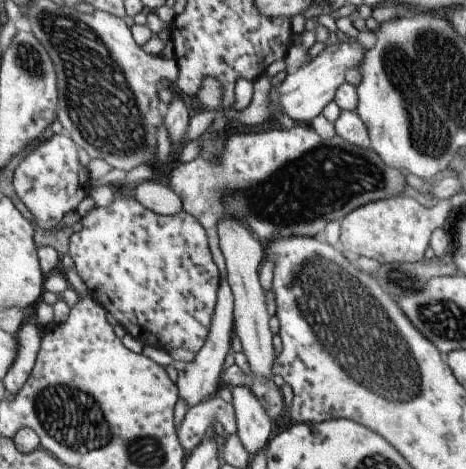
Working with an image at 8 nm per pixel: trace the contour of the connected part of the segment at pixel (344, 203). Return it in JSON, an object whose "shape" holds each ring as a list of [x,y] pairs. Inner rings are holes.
{"shape":[[[298,125],[290,129],[283,128],[268,128],[268,130],[262,130],[262,132],[248,132],[248,134],[232,134],[230,137],[226,138],[222,144],[223,151],[218,157],[215,157],[210,161],[207,157],[198,155],[195,159],[192,159],[187,163],[180,163],[178,166],[174,167],[171,170],[171,178],[168,180],[168,187],[170,187],[181,200],[181,210],[191,214],[197,221],[198,224],[202,225],[204,229],[207,245],[211,254],[211,259],[216,265],[219,278],[226,280],[226,271],[225,271],[225,262],[220,252],[218,243],[217,243],[217,232],[215,230],[215,224],[223,216],[231,216],[236,220],[239,220],[247,229],[251,230],[253,236],[257,238],[262,238],[267,240],[267,244],[272,240],[278,237],[287,237],[290,235],[302,235],[302,236],[322,236],[324,230],[324,225],[331,220],[340,221],[343,216],[346,216],[346,213],[349,213],[351,210],[357,209],[366,203],[377,201],[380,199],[392,198],[393,196],[403,195],[405,172],[397,168],[392,168],[386,166],[382,159],[371,149],[360,148],[358,145],[350,144],[346,142],[343,138],[340,138],[338,135],[332,136],[329,139],[323,139],[321,136],[318,136],[314,129],[309,125]]]}

